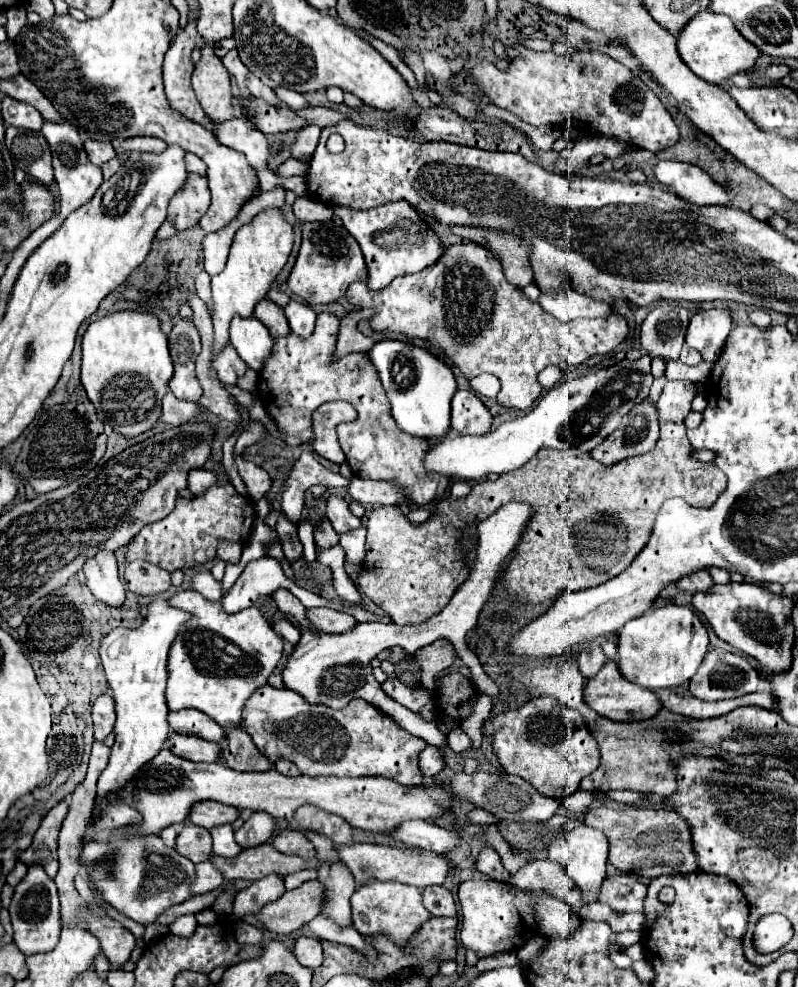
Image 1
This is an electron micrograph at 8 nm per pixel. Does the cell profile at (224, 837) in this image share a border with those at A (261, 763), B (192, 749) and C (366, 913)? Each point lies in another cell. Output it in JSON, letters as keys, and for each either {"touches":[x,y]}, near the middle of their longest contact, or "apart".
{"A":"apart","B":"apart","C":"apart"}

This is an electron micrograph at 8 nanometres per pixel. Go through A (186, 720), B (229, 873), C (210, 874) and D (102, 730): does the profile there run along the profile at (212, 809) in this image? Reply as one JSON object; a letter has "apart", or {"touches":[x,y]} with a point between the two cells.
{"A":"apart","B":"apart","C":"apart","D":"apart"}

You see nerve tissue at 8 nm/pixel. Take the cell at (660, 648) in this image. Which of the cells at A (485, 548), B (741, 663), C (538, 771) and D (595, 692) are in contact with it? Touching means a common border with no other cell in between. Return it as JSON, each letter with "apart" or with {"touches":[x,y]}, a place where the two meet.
{"A":"apart","B":{"touches":[699,666]},"C":"apart","D":{"touches":[631,680]}}

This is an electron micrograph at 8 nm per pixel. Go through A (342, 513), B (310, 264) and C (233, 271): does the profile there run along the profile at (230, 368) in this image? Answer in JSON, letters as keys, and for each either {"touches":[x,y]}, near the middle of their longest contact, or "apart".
{"A":"apart","B":"apart","C":{"touches":[221,348]}}

